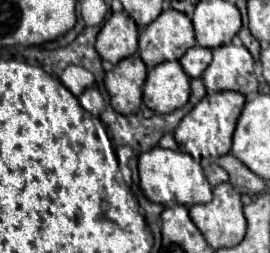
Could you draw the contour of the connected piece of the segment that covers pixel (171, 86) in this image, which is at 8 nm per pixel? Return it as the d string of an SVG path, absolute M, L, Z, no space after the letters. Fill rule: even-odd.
M178 61L156 65L144 85L144 105L158 113L172 113L188 103L190 79Z

